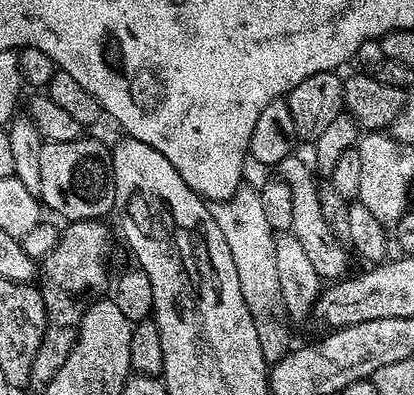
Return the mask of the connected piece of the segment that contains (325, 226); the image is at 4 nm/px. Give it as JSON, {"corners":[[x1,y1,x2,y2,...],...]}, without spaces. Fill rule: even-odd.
{"corners":[[293,153,285,160,281,160,277,167,278,177,282,178,285,184,289,184,293,192,293,224,290,233,294,234,297,240,301,240,301,248,305,248,305,256,309,256,309,261,312,262,313,268,317,268,320,278,342,279,348,273,348,247,335,235,333,228,329,228,329,223,321,212,320,183,315,182,316,171,309,165,308,159,306,162,305,159,299,157,298,153]]}

